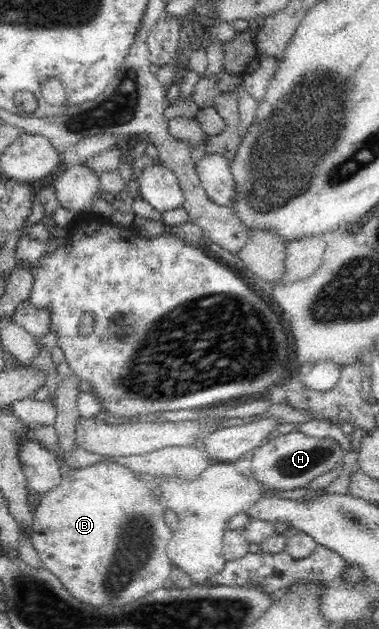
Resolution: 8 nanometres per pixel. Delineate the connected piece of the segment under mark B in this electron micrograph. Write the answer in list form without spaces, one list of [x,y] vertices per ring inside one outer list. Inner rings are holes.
[[[104,459],[93,465],[82,468],[70,468],[62,474],[61,485],[54,487],[47,493],[40,494],[41,499],[34,512],[34,529],[30,537],[32,545],[43,562],[43,567],[52,575],[55,575],[65,590],[81,603],[95,608],[103,606],[123,607],[135,600],[143,599],[151,595],[153,591],[164,587],[165,582],[170,579],[172,561],[167,554],[168,543],[172,538],[172,531],[165,524],[165,505],[159,501],[158,496],[152,491],[151,484],[137,479],[137,474],[127,467],[117,464],[115,459]]]

